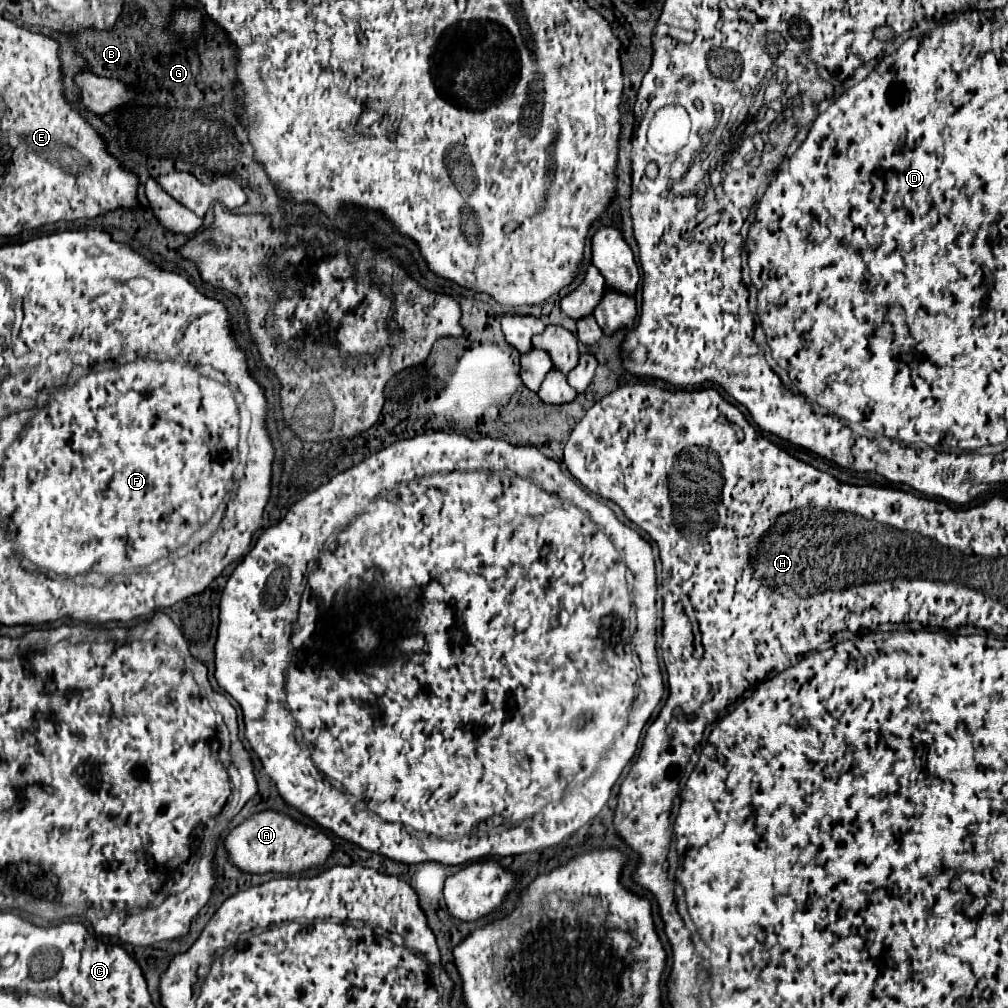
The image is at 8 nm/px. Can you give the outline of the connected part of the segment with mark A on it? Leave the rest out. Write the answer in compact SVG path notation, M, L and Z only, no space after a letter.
M263 811L255 813L247 821L243 821L239 827L235 827L225 837L225 847L231 853L231 861L247 873L301 873L303 869L315 867L325 863L329 857L333 843L327 839L327 835L315 827L303 825L293 821L287 815L275 813L275 811Z

